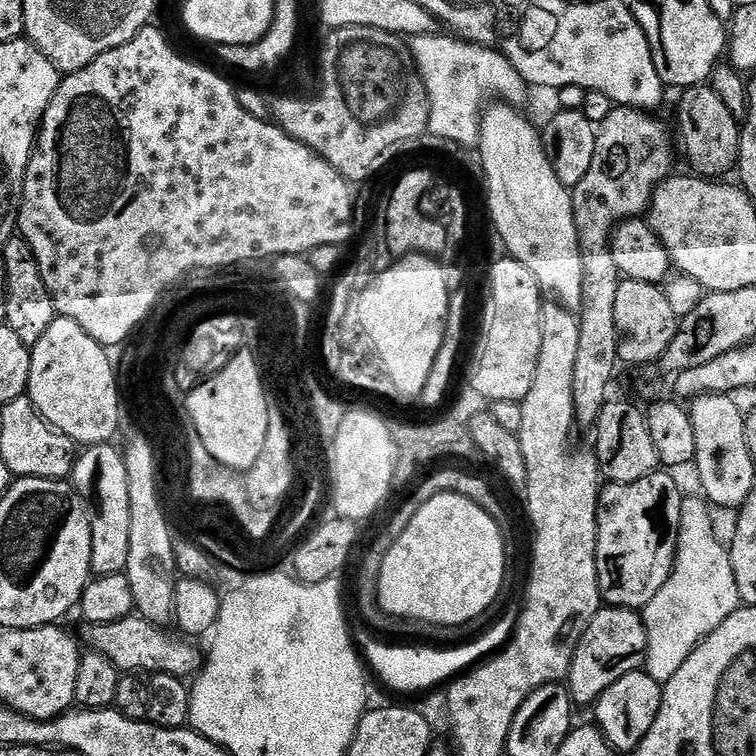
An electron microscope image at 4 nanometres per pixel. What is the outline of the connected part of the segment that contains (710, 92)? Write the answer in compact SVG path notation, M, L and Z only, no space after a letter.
M697 86L683 89L679 93L680 109L676 116L680 119L680 136L684 139L684 152L695 171L704 178L724 178L728 171L740 163L741 121L726 110L726 102L718 98L711 86Z

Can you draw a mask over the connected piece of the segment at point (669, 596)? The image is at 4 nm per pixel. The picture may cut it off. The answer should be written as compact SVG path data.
M701 495L684 497L671 578L641 611L648 642L644 670L662 686L697 645L742 606L731 551L720 542L709 509L707 499Z

